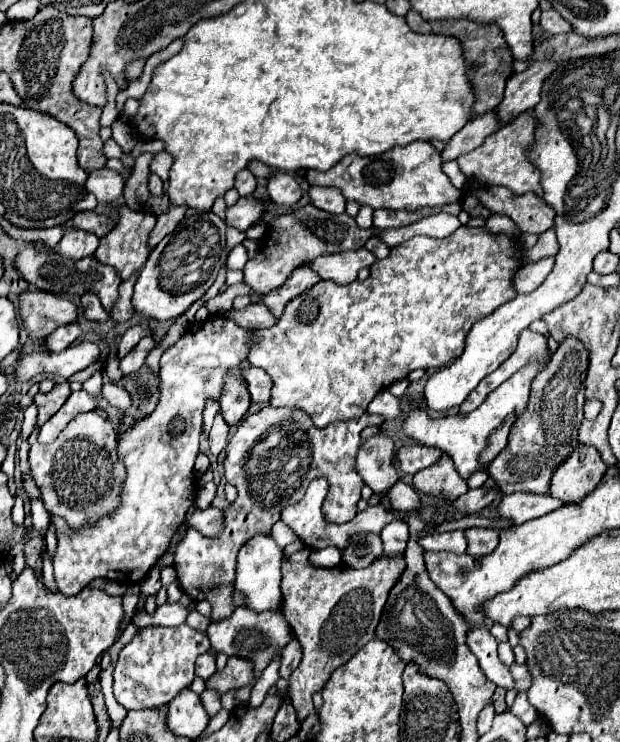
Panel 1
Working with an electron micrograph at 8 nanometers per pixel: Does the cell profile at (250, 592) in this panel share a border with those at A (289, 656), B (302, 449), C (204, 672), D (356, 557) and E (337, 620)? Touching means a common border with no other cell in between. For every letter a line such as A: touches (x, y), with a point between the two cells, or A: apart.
A: apart
B: touches (237, 554)
C: apart
D: apart
E: touches (280, 585)

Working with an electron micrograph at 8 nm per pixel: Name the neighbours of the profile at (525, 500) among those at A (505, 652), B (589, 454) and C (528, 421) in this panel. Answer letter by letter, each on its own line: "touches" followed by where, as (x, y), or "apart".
A: apart
B: touches (556, 498)
C: touches (526, 491)

